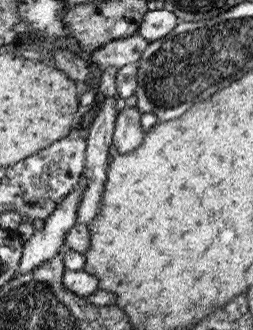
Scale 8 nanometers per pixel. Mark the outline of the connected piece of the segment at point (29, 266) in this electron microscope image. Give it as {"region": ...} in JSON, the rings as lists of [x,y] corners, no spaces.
{"region":[[[82,174],[75,187],[57,204],[57,209],[44,219],[44,226],[23,242],[19,273],[33,271],[64,247],[65,234],[77,222],[77,207],[87,186],[88,177]]]}

